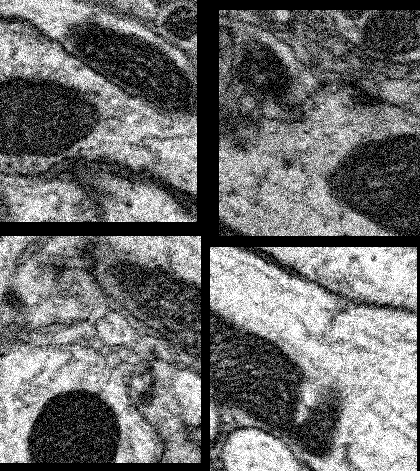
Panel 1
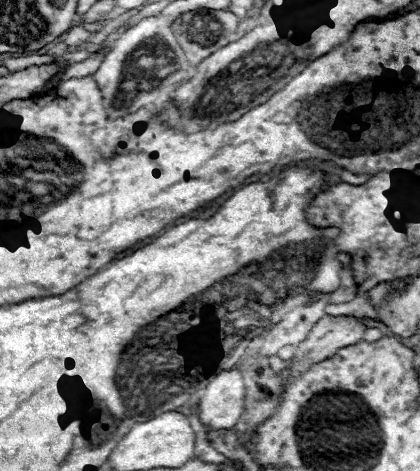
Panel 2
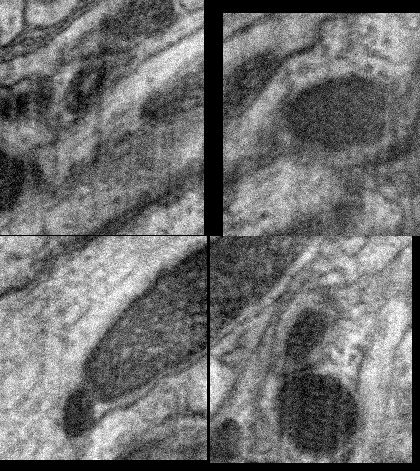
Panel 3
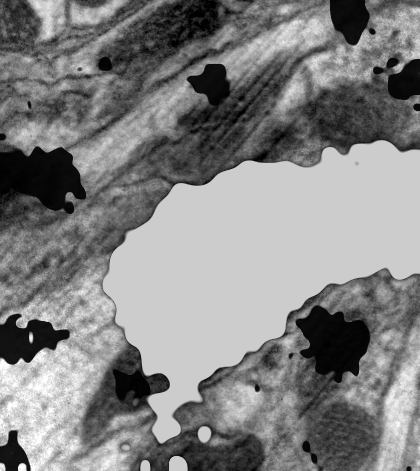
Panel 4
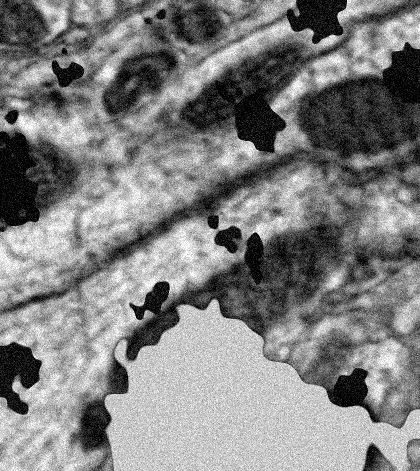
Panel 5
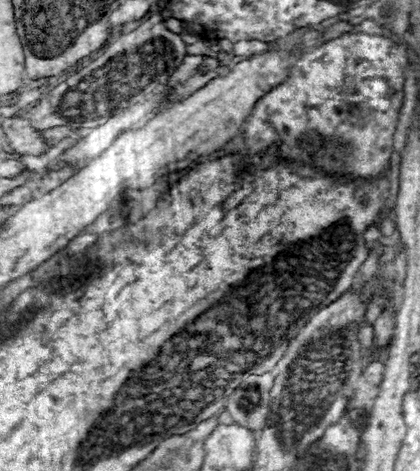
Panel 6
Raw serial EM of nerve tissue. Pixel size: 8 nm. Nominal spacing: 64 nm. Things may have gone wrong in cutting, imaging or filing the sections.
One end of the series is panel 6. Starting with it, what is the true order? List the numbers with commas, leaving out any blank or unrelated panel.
6, 4, 3, 5, 2, 1

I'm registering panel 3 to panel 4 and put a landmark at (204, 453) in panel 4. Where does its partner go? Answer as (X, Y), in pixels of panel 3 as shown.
(187, 436)

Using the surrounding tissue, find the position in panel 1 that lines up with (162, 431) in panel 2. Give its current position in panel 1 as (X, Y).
(256, 446)

